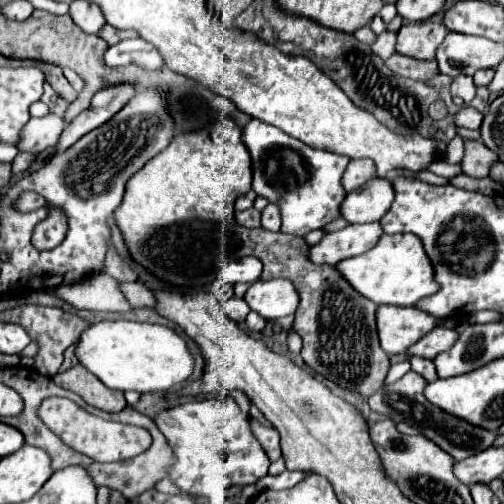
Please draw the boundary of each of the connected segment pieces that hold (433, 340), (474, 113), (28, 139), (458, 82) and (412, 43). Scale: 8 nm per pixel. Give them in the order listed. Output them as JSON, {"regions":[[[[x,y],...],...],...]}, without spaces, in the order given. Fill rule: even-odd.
{"regions":[[[[435,328],[433,332],[425,334],[417,344],[413,344],[409,354],[415,354],[421,358],[435,358],[437,354],[449,350],[457,342],[457,336],[459,334],[451,328]]],[[[465,104],[465,106],[459,108],[459,120],[455,120],[455,124],[457,126],[465,126],[465,128],[473,128],[473,130],[479,130],[482,121],[483,114],[477,108]]],[[[47,114],[43,118],[31,118],[25,124],[25,132],[17,148],[25,152],[41,152],[45,148],[51,148],[57,144],[63,128],[65,128],[65,120],[59,118],[57,114]]],[[[459,74],[459,76],[453,76],[451,80],[453,80],[451,82],[451,96],[459,96],[465,102],[471,102],[473,96],[475,96],[473,78],[471,76],[465,76],[465,74]]],[[[407,22],[397,32],[397,52],[421,60],[433,60],[435,50],[445,38],[447,28],[443,24],[427,22]]]]}

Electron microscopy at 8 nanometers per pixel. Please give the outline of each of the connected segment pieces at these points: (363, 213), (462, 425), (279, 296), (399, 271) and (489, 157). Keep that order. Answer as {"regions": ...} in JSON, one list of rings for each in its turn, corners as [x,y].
{"regions":[[[[373,178],[369,180],[369,184],[363,184],[361,188],[347,194],[341,212],[349,224],[375,222],[383,218],[383,214],[391,208],[393,200],[395,190],[391,180]]],[[[407,372],[403,378],[399,378],[397,382],[383,386],[381,390],[377,390],[373,396],[369,396],[369,406],[373,412],[383,414],[387,418],[391,418],[393,422],[405,422],[417,430],[421,430],[421,434],[425,434],[429,440],[433,440],[439,448],[443,448],[445,452],[449,452],[455,460],[465,460],[477,452],[483,452],[485,448],[493,446],[493,442],[497,440],[497,432],[479,428],[469,424],[467,420],[461,420],[449,412],[443,412],[439,406],[431,404],[423,390],[427,388],[427,382],[423,380],[421,374],[417,372]]],[[[285,278],[257,280],[253,286],[249,286],[243,300],[253,312],[261,314],[265,320],[277,320],[297,310],[299,294],[291,280]]],[[[383,234],[375,248],[369,252],[347,258],[337,266],[339,272],[361,292],[361,296],[377,302],[377,304],[393,304],[393,306],[415,306],[421,298],[439,292],[439,282],[435,280],[435,270],[425,254],[423,242],[415,234]]],[[[465,140],[465,154],[461,160],[463,174],[473,176],[473,178],[485,178],[491,164],[497,160],[481,140]]]]}

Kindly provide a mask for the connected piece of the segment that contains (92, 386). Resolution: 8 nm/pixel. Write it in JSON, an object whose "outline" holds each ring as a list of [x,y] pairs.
{"outline":[[[81,364],[55,374],[53,380],[57,380],[57,386],[77,392],[87,404],[101,408],[105,412],[117,412],[127,406],[121,390],[109,390],[97,376],[93,376]]]}

